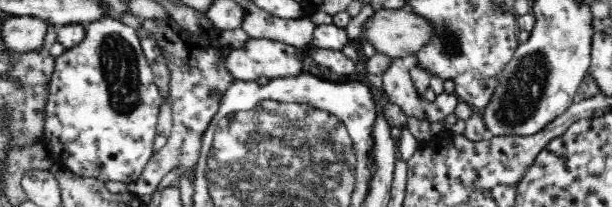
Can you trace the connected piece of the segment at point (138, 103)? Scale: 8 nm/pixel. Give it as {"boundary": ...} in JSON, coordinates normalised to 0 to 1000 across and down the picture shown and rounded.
{"boundary":[[[180,82],[162,92],[145,111],[129,217],[106,242],[88,290],[67,691],[87,763],[132,855],[165,879],[221,879],[252,744],[250,671],[265,507],[260,425],[250,396],[247,309],[234,256],[224,150]]]}

